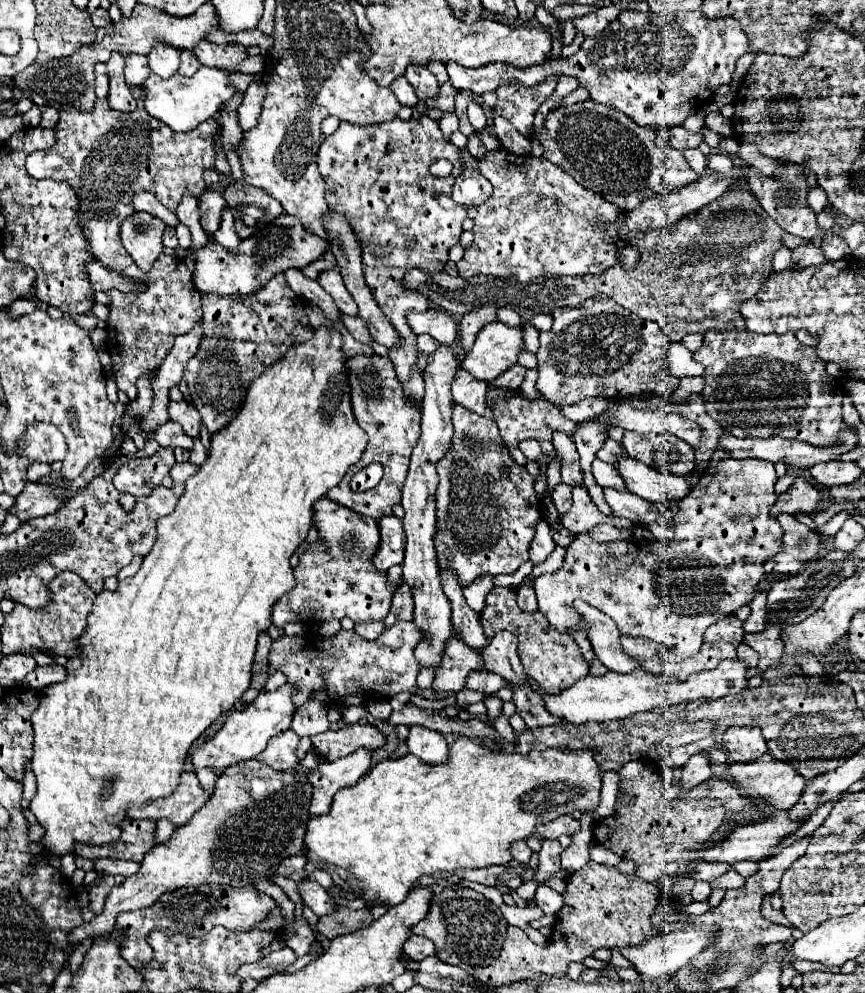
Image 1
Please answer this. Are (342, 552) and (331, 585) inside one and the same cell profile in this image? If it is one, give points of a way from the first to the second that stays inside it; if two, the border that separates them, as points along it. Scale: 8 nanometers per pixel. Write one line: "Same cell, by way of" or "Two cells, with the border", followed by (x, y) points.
Same cell, by way of (336, 589)

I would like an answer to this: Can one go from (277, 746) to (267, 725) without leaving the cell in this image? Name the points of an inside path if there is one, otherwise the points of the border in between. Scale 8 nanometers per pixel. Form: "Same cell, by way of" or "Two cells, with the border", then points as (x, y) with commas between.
Two cells, with the border (257, 758), (266, 749), (268, 741), (272, 737), (281, 735), (291, 728)

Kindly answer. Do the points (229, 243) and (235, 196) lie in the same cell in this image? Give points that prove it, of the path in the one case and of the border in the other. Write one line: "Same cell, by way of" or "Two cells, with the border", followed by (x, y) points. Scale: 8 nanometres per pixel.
Two cells, with the border (227, 204), (229, 205), (229, 208), (231, 208), (232, 210), (232, 215), (235, 219), (235, 230), (238, 234), (238, 237), (241, 240)

